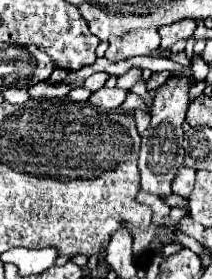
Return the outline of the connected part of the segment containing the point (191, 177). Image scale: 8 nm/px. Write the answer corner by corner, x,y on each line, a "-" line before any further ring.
181,166
179,174
173,180
173,194
177,196
191,196
191,190
195,186
195,170

